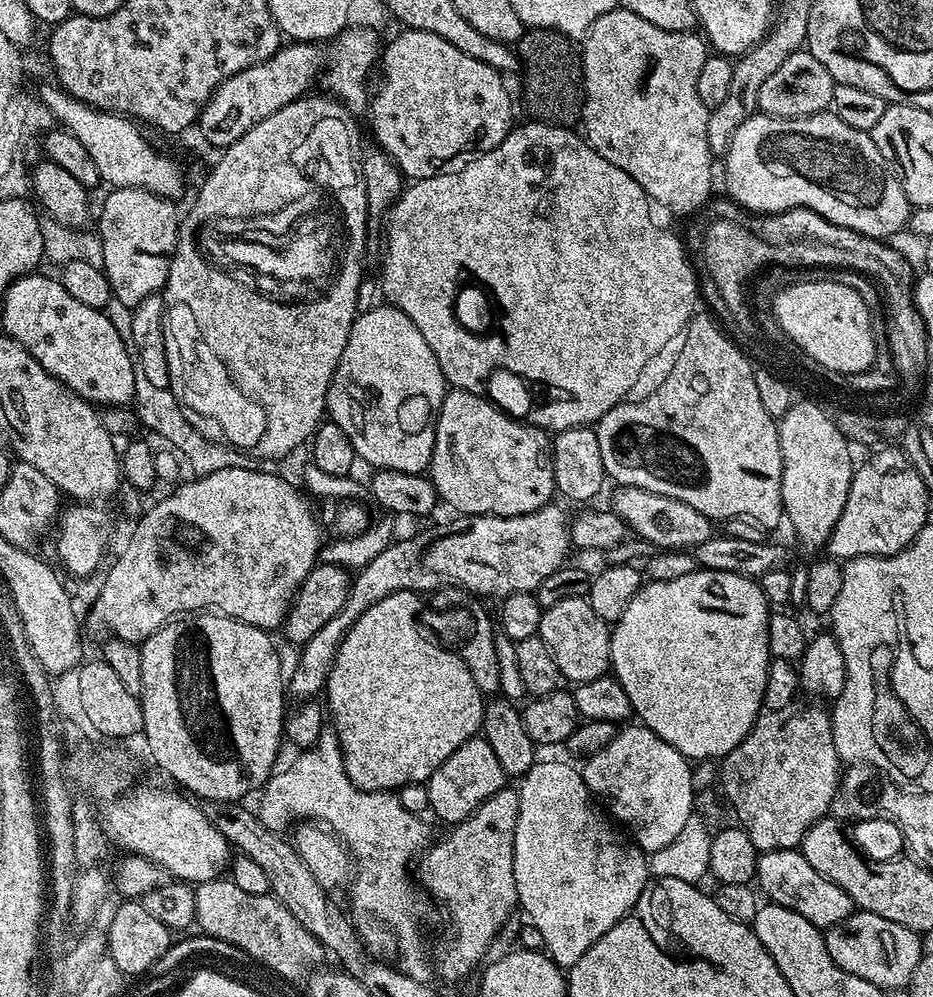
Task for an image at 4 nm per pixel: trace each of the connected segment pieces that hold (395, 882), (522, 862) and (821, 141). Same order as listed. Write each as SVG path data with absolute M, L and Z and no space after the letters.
M324 727L318 742L314 742L311 748L303 749L297 756L300 757L285 772L277 771L268 777L268 783L259 797L260 821L267 828L284 830L293 816L296 822L319 822L331 829L346 845L354 861L354 875L350 880L351 919L357 925L365 924L368 928L388 928L389 934L396 939L400 971L425 981L434 968L431 963L424 962L426 948L424 952L420 924L416 921L417 885L414 880L412 885L408 877L408 863L412 859L415 861L429 847L427 826L420 821L423 819L417 813L402 806L395 791L363 792L350 782L344 769L340 743L331 727Z
M543 760L533 764L531 770L518 784L520 801L518 802L518 822L514 830L514 882L516 883L516 899L519 907L521 909L524 907L524 912L528 915L527 919L542 933L547 955L551 956L552 961L562 970L567 970L573 968L578 962L578 958L582 958L582 954L586 954L586 950L590 950L590 946L594 946L594 942L598 942L598 938L602 938L602 934L606 934L606 930L614 927L636 905L642 890L650 879L649 857L623 831L620 833L612 829L613 821L594 803L594 797L589 792L579 767L571 768L570 765L563 764L560 760Z
M825 110L814 114L813 116L803 116L802 118L778 118L777 116L765 116L757 114L746 118L746 122L742 122L742 126L738 126L738 130L734 130L734 138L730 142L728 151L722 157L724 163L724 184L728 187L728 192L741 204L742 207L748 208L752 214L771 214L773 212L785 212L791 208L809 208L814 210L817 216L823 220L828 220L832 224L836 224L840 228L849 228L857 231L858 234L877 238L891 238L895 232L904 232L908 217L912 215L914 208L909 204L906 194L900 189L900 183L897 182L892 174L891 168L882 158L882 154L878 154L878 146L874 146L871 135L862 130L854 130L854 126L846 126L846 122L842 122L842 118L838 118L835 112Z

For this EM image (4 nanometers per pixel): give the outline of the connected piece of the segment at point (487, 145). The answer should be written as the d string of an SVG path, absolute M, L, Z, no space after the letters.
M400 30L400 33L389 42L388 49L385 52L383 49L382 64L383 60L384 77L380 80L380 89L374 92L370 100L372 132L376 135L375 147L396 163L396 167L400 169L401 177L415 182L435 176L447 165L444 164L447 160L452 160L455 156L462 155L463 152L468 152L467 154L489 152L494 146L501 144L508 137L509 132L512 131L514 127L514 121L512 121L512 96L508 93L507 86L504 85L505 77L494 71L490 66L478 62L478 58L470 58L470 54L462 54L462 50L458 50L458 46L450 46L450 42L446 42L446 38L438 38L438 34L430 34L422 30Z

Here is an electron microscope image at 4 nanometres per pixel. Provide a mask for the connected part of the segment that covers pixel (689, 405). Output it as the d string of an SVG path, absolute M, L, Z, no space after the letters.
M693 315L688 322L688 327L683 333L682 341L684 345L680 348L680 353L676 356L676 361L672 364L672 369L668 372L668 377L653 390L649 396L644 396L641 400L625 399L606 414L597 420L594 427L598 438L598 450L602 450L602 466L609 477L612 476L620 486L634 486L642 490L650 490L654 494L662 494L666 498L678 498L678 502L686 502L686 506L694 506L702 514L706 514L713 522L723 522L732 520L736 516L742 516L745 520L753 520L769 530L775 530L780 522L785 519L782 500L782 450L780 449L780 429L777 421L770 414L766 414L766 409L762 407L762 401L758 399L758 386L754 386L754 364L747 360L745 349L732 340L728 332L723 327L719 328L713 317Z

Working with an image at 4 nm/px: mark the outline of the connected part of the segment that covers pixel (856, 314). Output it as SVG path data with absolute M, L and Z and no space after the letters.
M813 279L779 292L771 308L781 330L808 355L809 361L827 368L829 373L855 374L875 362L878 337L872 333L874 316L858 290L850 290L837 280Z

